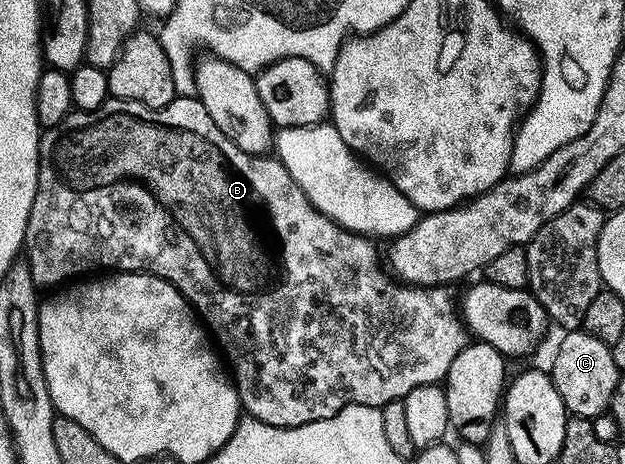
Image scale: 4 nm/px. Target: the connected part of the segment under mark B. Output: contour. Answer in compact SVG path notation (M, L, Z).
M110 97L99 109L74 109L66 119L59 121L59 125L42 130L37 192L35 201L31 201L23 255L31 269L34 283L41 289L53 286L56 288L74 277L84 276L81 275L84 271L93 271L96 267L102 267L102 272L105 273L139 271L166 279L171 285L175 285L175 289L179 289L185 302L200 316L204 326L215 336L216 346L223 355L225 350L224 358L227 363L229 358L231 378L244 414L267 425L298 427L311 421L330 419L353 403L383 408L396 399L404 400L405 395L411 393L411 389L419 389L419 385L440 384L451 369L451 361L455 361L455 357L459 357L459 353L467 346L467 328L459 314L455 295L453 299L452 293L449 292L452 290L445 285L410 287L400 281L394 281L383 266L382 256L381 259L377 256L377 247L373 243L376 242L372 238L347 231L327 216L320 215L303 193L303 189L295 185L291 173L287 173L280 159L252 155L239 149L239 145L235 145L235 141L226 137L219 125L211 121L211 113L207 113L200 99L178 97L163 109L151 109L135 101Z

